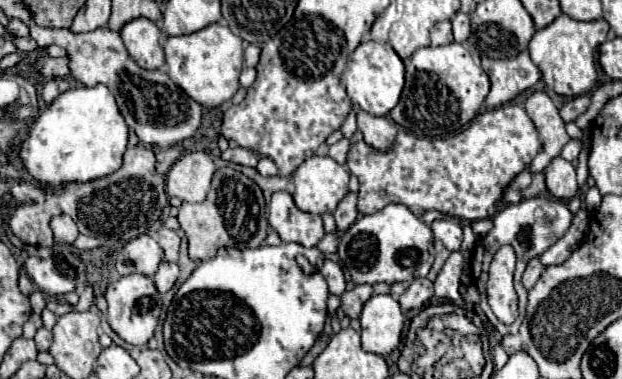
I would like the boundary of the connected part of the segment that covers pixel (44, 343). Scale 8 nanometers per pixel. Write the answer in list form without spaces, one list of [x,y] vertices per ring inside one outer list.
[[[41,327],[35,335],[35,343],[37,343],[37,351],[49,351],[51,347],[51,341],[53,341],[53,333],[47,331],[45,327]]]

